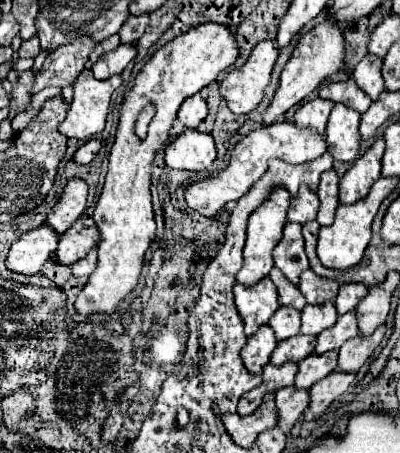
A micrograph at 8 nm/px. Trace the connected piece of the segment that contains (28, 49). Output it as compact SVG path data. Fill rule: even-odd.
M37 36L23 40L19 48L19 58L35 58L37 56Z

